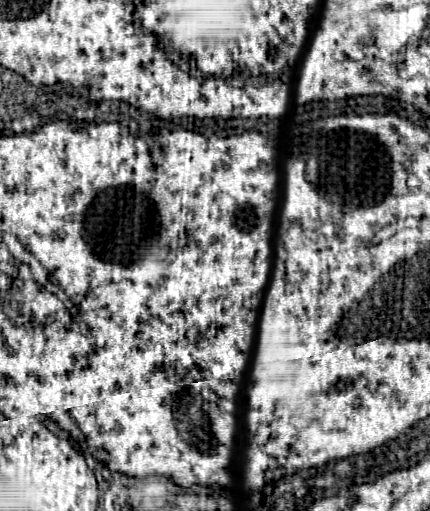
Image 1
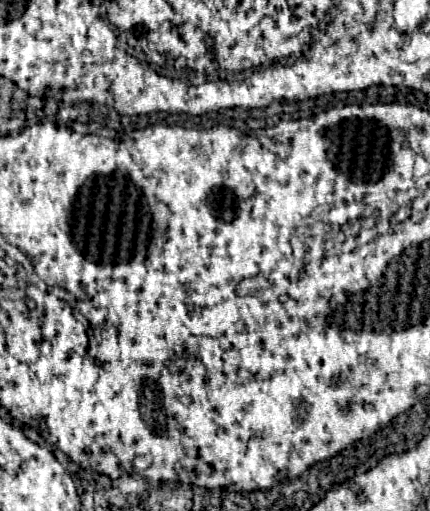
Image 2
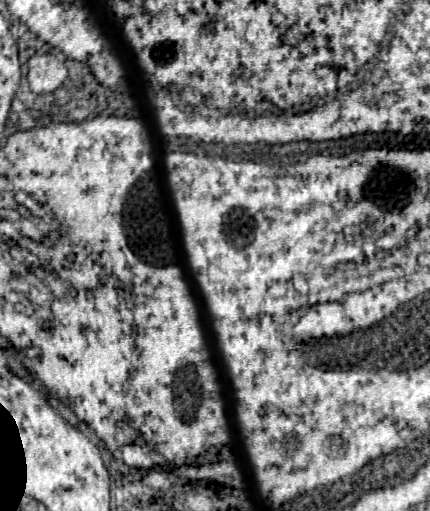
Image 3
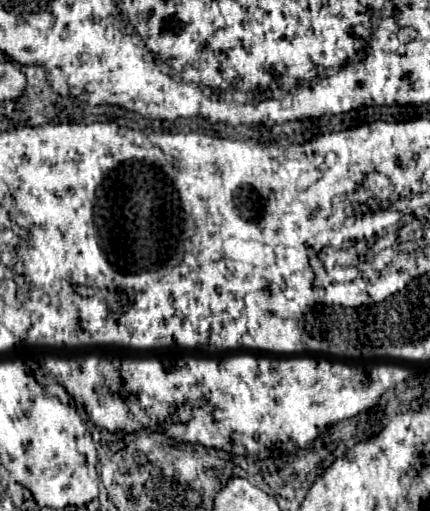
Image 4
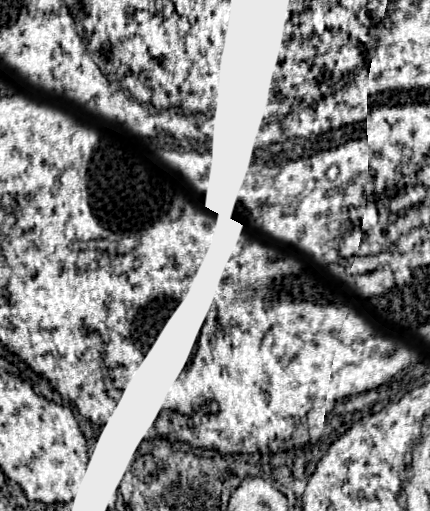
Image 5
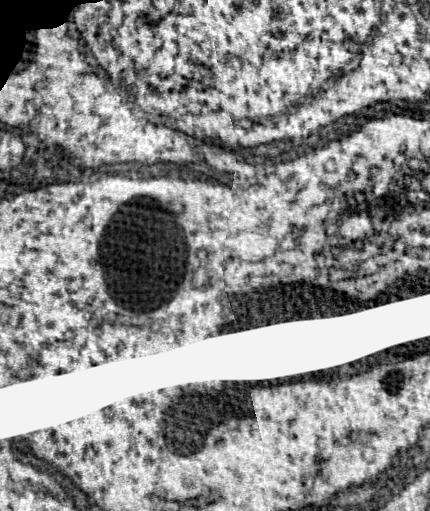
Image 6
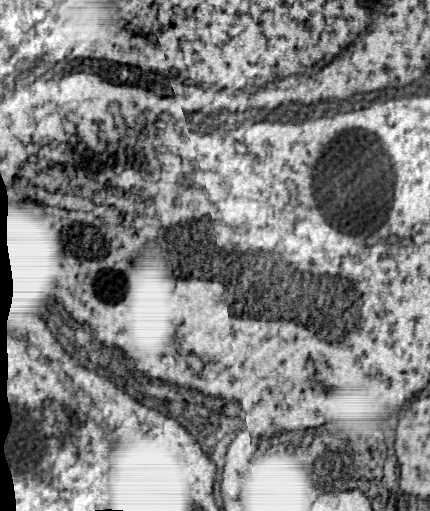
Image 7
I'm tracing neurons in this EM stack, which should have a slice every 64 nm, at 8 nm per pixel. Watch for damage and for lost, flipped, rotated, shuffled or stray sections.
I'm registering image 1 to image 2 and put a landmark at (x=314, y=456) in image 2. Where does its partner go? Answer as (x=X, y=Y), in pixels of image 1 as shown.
(x=302, y=458)

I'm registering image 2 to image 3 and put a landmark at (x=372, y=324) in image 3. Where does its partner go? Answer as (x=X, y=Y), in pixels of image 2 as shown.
(x=364, y=285)

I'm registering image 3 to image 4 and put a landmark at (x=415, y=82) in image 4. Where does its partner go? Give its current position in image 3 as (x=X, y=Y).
(x=419, y=118)

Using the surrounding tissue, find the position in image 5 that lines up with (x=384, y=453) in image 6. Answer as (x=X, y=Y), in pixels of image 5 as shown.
(x=396, y=355)

